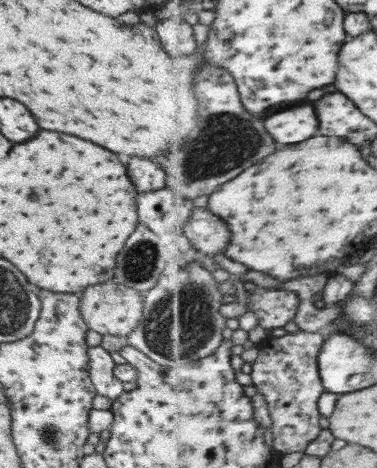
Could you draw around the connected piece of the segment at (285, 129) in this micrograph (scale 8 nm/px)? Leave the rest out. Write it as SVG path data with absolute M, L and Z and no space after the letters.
M303 105L289 111L281 111L266 119L269 131L277 137L279 143L303 143L311 137L317 137L321 125L315 107Z

